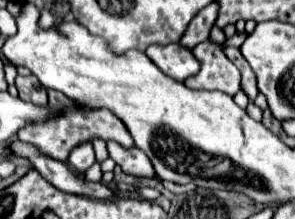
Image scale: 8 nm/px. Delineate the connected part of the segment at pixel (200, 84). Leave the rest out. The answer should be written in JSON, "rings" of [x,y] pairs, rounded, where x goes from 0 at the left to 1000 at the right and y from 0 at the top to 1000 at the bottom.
{"rings":[[[712,183],[678,192],[651,247],[678,283],[671,338],[644,347],[624,384],[658,411],[746,411],[793,438],[814,411],[814,329],[766,265],[759,219]]]}

